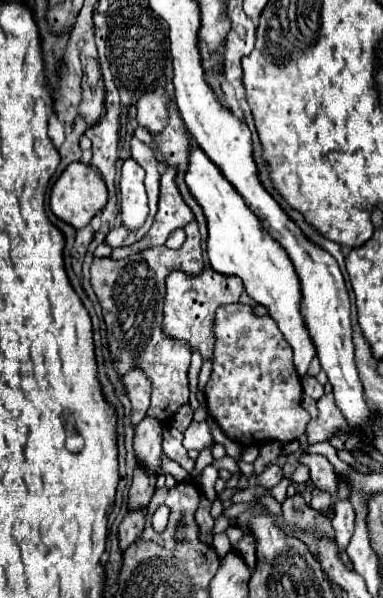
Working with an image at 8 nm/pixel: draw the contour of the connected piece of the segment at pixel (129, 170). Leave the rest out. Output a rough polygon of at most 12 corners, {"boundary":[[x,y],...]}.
{"boundary":[[126,159],[120,219],[138,231],[148,217],[144,169]]}

